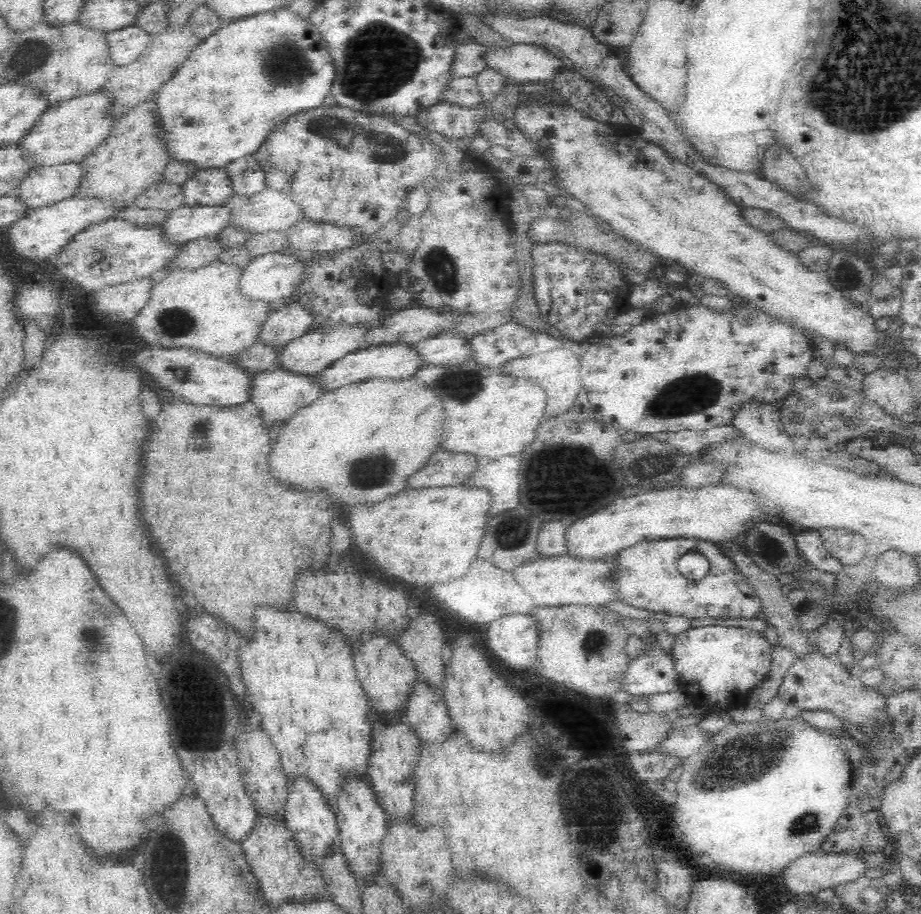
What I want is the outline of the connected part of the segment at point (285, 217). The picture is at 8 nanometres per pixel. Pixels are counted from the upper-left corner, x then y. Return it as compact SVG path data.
M266 190L249 197L235 195L225 202L231 208L233 226L242 226L254 232L283 230L306 221L305 210L284 192Z

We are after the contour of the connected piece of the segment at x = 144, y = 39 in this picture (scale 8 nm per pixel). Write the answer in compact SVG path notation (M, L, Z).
M135 24L106 33L111 60L118 67L134 62L147 50L151 40L152 36Z

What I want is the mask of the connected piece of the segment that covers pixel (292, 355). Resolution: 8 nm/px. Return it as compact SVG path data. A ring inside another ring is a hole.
M332 324L332 326L315 326L304 336L291 340L279 350L279 364L292 372L317 374L328 368L335 360L350 354L348 346L342 346L344 340L350 340L350 326Z

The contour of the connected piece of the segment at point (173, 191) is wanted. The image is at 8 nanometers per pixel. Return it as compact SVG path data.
M161 180L140 193L134 202L134 206L140 208L161 208L162 210L174 210L184 206L184 193L182 184L170 184Z

